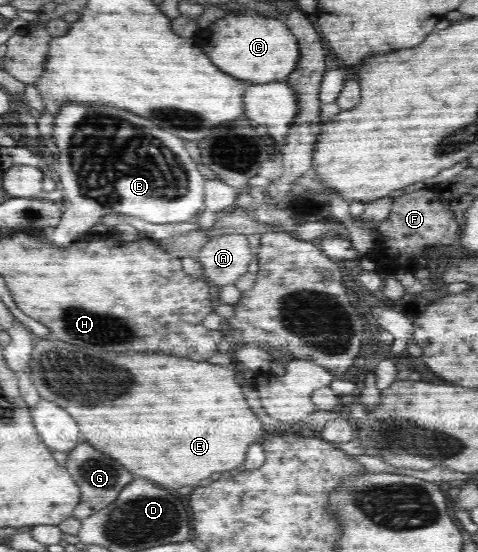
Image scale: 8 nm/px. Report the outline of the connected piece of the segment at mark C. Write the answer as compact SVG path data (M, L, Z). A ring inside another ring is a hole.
M227 16L221 18L215 26L215 36L207 36L213 32L201 29L193 42L205 42L203 38L219 38L217 46L211 52L205 52L219 70L231 74L249 84L267 84L269 82L287 80L291 72L295 72L300 55L299 45L289 28L277 18L265 16Z

